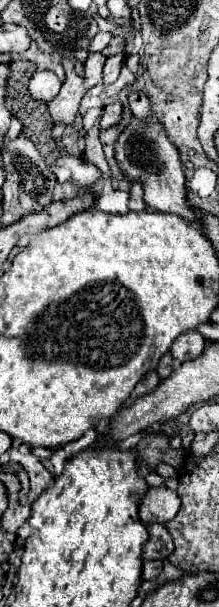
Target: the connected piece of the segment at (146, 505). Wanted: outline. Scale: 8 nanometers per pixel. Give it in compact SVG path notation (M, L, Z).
M165 486L149 488L145 498L141 500L139 516L147 526L165 524L177 516L179 508L181 508L181 500L173 490L165 488Z

